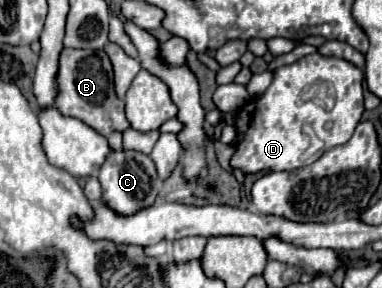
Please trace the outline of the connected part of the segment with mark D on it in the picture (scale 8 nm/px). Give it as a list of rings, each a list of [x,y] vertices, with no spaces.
[[[313,53],[301,57],[291,65],[277,67],[273,71],[273,81],[267,91],[237,111],[235,117],[235,139],[231,141],[233,157],[231,169],[239,169],[243,175],[253,175],[259,171],[293,171],[303,165],[299,155],[309,145],[309,139],[301,133],[301,127],[313,123],[315,113],[311,111],[313,103],[301,101],[301,91],[307,85],[317,81],[327,81],[335,89],[335,105],[327,111],[327,149],[343,145],[351,139],[361,115],[363,107],[363,71],[353,63],[337,57],[325,57],[321,53]]]

